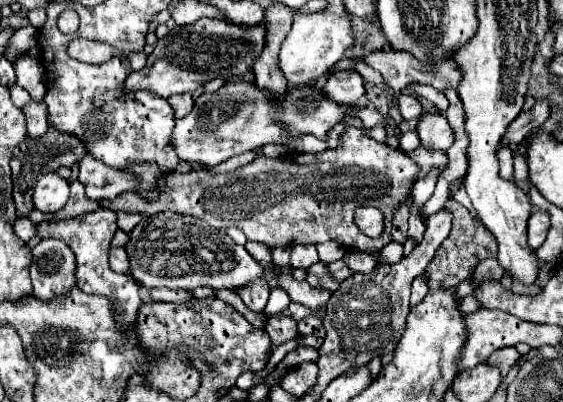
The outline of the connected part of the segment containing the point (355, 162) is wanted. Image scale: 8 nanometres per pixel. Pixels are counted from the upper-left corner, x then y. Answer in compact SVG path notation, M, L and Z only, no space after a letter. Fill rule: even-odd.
M347 127L343 131L343 141L339 143L337 149L325 149L321 153L293 153L293 155L281 155L277 159L267 159L267 157L255 157L249 165L239 167L229 173L211 173L211 171L191 171L191 173L171 173L165 177L161 185L165 185L161 199L155 203L141 201L137 193L123 193L115 201L101 201L101 207L113 209L113 211L133 211L133 213L161 213L161 211L173 211L181 215L193 215L197 219L207 221L215 229L227 229L227 227L237 227L247 235L247 241L259 241L265 243L267 247L293 247L301 243L325 243L325 241L337 241L345 249L357 249L363 253L379 251L387 243L391 243L391 227L389 223L393 221L393 213L407 203L411 197L411 187L417 179L419 165L403 151L393 149L385 143L379 143L371 137L367 137L361 129L357 127ZM371 205L377 207L385 213L385 231L379 239L369 239L365 237L359 227L353 223L353 213L357 207Z

